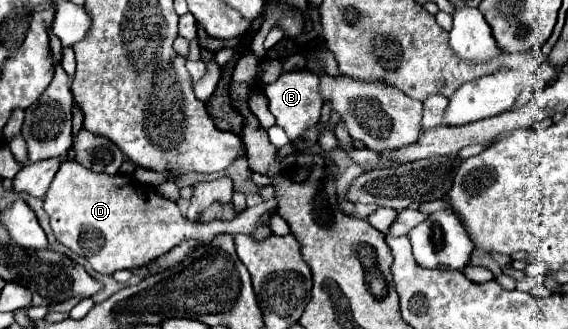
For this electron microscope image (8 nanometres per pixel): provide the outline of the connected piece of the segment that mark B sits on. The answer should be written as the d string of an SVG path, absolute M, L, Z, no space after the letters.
M307 69L283 73L275 83L263 87L263 93L269 99L269 109L275 115L277 125L285 129L285 133L289 135L291 141L297 139L305 129L319 123L321 107L323 107L323 99L319 95L319 79L317 79L317 75L309 73Z

